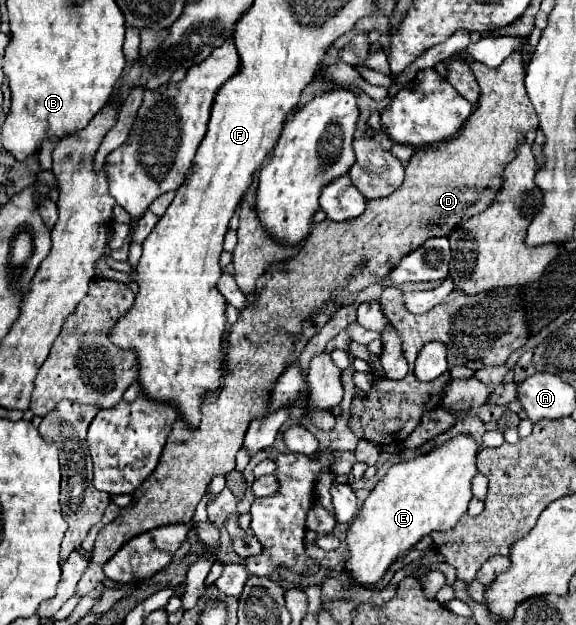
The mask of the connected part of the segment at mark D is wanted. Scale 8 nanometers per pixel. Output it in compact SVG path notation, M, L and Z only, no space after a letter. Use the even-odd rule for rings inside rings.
M514 50L512 56L508 56L500 64L500 68L490 70L490 72L482 64L474 62L472 72L480 84L482 96L480 96L480 102L476 104L476 110L468 118L468 124L464 124L464 132L460 132L460 136L456 136L456 140L450 140L448 144L440 144L440 148L432 148L432 152L416 152L406 166L406 180L398 190L394 190L386 198L368 200L364 214L358 218L350 218L344 222L332 222L326 218L322 222L316 222L310 230L306 244L302 246L302 250L296 256L292 256L290 260L284 260L284 262L270 264L270 268L256 280L256 300L246 310L240 310L236 324L232 324L232 328L226 336L222 386L216 392L216 398L212 402L202 402L200 426L188 428L184 424L184 420L180 420L180 418L174 422L172 432L166 442L166 448L164 448L160 462L158 462L156 470L152 472L152 476L148 476L148 480L144 480L144 484L140 484L138 492L134 492L134 502L130 506L122 508L120 516L100 530L94 550L92 550L92 556L90 556L90 564L78 582L76 594L84 596L106 580L106 576L102 572L102 564L108 562L116 554L116 550L130 538L134 538L142 532L166 526L166 524L192 522L194 508L200 502L200 498L204 496L204 490L210 484L210 480L218 474L228 474L230 470L234 470L236 452L240 450L240 446L244 442L244 432L248 430L252 416L264 416L264 412L268 412L268 404L270 404L268 398L272 394L274 384L284 374L284 370L300 358L308 338L312 338L312 334L314 334L312 326L326 324L328 318L324 318L324 314L332 314L332 312L330 312L330 308L324 308L324 304L328 304L328 300L334 294L338 296L336 308L350 304L348 300L352 300L352 296L356 296L362 288L388 276L392 264L396 264L396 260L400 260L400 256L404 256L404 252L418 248L424 240L428 240L432 236L448 236L450 228L458 226L464 216L466 218L474 216L492 202L494 192L502 184L500 172L502 172L504 164L514 160L516 146L526 138L526 132L538 128L538 114L534 112L530 100L526 100L526 90L524 90L526 68L524 68L524 52L522 50ZM360 262L366 264L366 270L356 274L356 266Z

